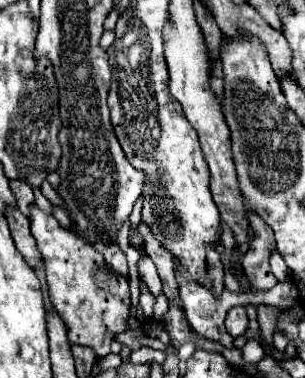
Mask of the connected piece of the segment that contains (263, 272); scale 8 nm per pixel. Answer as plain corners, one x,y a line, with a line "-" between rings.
247,204
245,208
255,234
253,234
253,240
249,242
249,250
241,258
241,264
251,286
263,292
277,284
277,278
269,268
269,258
275,252
275,236
273,236
273,230
257,214
253,214

